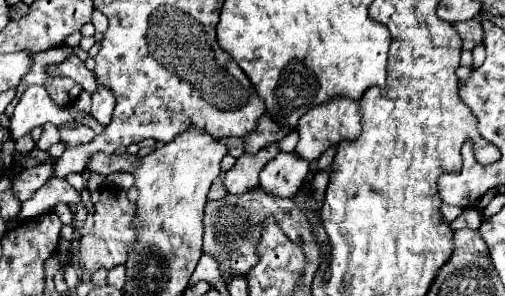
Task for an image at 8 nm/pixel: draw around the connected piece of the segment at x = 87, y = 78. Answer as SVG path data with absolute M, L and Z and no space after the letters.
M72 55L68 61L64 61L64 63L58 65L58 67L50 67L50 73L60 73L60 75L66 75L66 77L74 79L74 81L76 81L78 85L82 85L88 93L94 93L94 91L98 89L92 71L88 71L86 65L84 65L84 61L80 61L76 55Z

